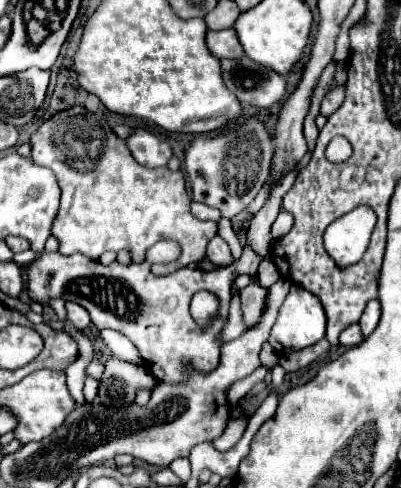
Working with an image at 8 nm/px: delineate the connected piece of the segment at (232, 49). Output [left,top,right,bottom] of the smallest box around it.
[206,28,244,58]

